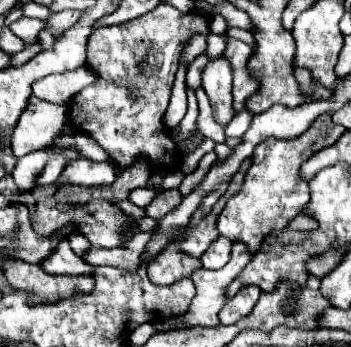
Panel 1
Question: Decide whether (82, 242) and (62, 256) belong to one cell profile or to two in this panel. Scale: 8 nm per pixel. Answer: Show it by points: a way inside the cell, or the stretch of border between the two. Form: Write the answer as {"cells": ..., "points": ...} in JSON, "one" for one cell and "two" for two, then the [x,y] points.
{"cells":"two","points":[[68,241],[71,245],[73,252],[75,252],[75,254],[79,256],[79,258],[83,258]]}

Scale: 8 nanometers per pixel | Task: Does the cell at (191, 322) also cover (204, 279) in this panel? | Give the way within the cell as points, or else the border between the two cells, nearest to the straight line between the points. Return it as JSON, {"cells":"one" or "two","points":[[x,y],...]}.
{"cells":"one","points":[[207,301]]}

